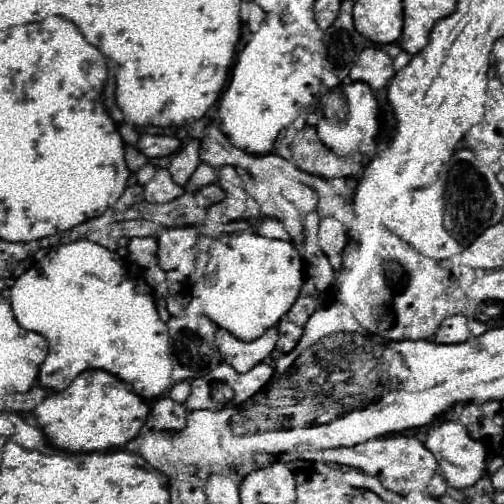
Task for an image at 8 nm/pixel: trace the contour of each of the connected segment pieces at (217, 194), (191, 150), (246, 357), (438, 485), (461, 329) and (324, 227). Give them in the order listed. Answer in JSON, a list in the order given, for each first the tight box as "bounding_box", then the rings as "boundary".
[{"bounding_box":[194,183,224,207],"boundary":[[[212,183],[212,185],[202,187],[200,191],[196,191],[196,193],[194,193],[194,199],[196,199],[196,203],[198,203],[198,205],[202,205],[202,207],[210,207],[212,203],[220,201],[220,199],[222,199],[222,195],[224,195],[224,193],[222,193],[220,185]]]},{"bounding_box":[168,139,198,185],"boundary":[[[192,139],[188,141],[184,147],[180,147],[174,155],[174,159],[170,161],[170,167],[168,171],[172,173],[172,179],[178,183],[178,185],[186,185],[190,175],[194,173],[196,165],[198,165],[198,139]]]},{"bounding_box":[216,327,276,371],"boundary":[[[270,327],[262,337],[250,341],[250,343],[244,343],[244,341],[238,341],[234,339],[230,333],[226,331],[218,331],[216,333],[216,347],[220,349],[220,355],[222,359],[234,369],[234,371],[248,371],[252,369],[256,363],[260,363],[272,349],[274,349],[274,343],[276,343],[276,329]]]},{"bounding_box":[428,471,448,497],"boundary":[[[436,471],[436,475],[430,479],[428,493],[430,493],[432,497],[442,497],[442,495],[446,493],[446,489],[448,489],[448,485],[446,485],[446,479],[444,479],[444,475],[442,475],[440,471]]]},{"bounding_box":[434,315,470,343],"boundary":[[[456,315],[456,317],[448,317],[434,333],[434,341],[436,343],[464,343],[470,339],[470,331],[466,327],[466,319]]]},{"bounding_box":[318,217,346,255],"boundary":[[[322,217],[318,231],[318,245],[326,255],[340,253],[346,245],[346,227],[334,217]]]}]

